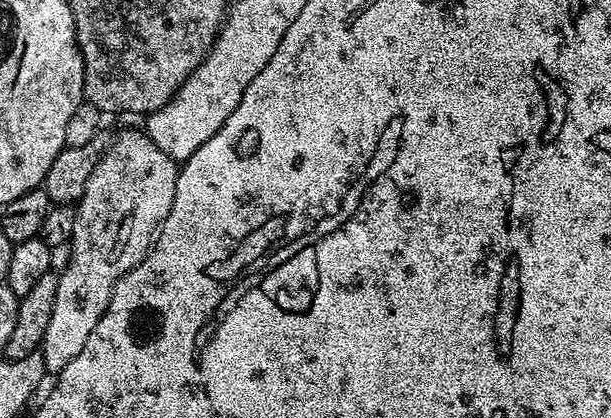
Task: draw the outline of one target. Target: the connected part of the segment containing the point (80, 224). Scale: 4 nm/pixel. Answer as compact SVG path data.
M142 129L123 130L114 139L99 158L93 168L93 176L85 184L85 192L75 206L73 220L73 236L69 243L71 259L64 270L58 271L56 298L53 300L53 312L49 319L49 328L45 331L42 342L44 368L51 376L58 375L60 370L85 348L85 340L89 340L89 332L97 328L97 320L105 312L111 299L113 288L121 276L128 274L151 251L151 244L165 216L169 216L169 208L173 208L173 192L177 192L177 176L179 166L172 158L165 156L157 144Z

